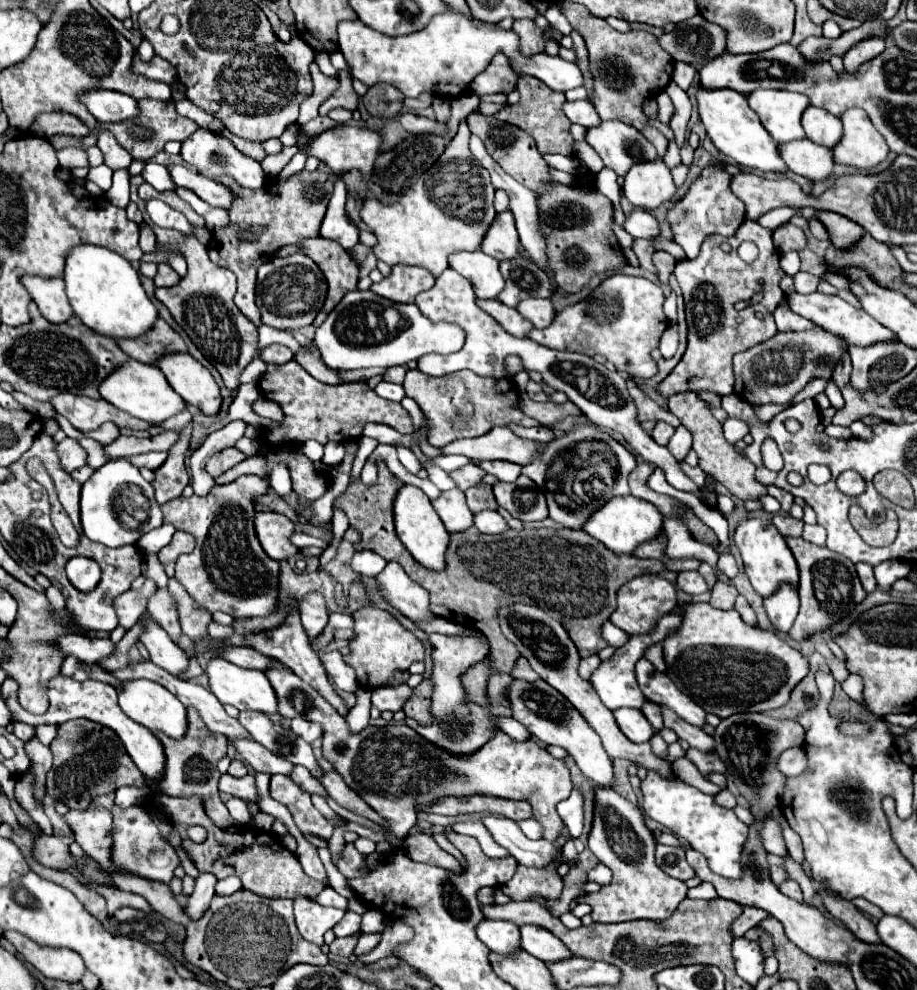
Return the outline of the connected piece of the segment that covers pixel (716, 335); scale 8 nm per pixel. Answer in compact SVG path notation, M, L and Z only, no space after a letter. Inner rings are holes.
M743 221L743 225L731 237L711 235L703 241L703 247L695 259L685 259L675 265L675 277L677 277L683 297L685 297L687 349L685 349L681 361L675 365L675 369L657 385L657 393L661 397L671 397L671 395L683 393L683 391L693 391L693 393L713 391L721 397L729 395L729 393L733 393L733 363L731 363L733 355L739 351L745 351L753 345L759 345L777 333L773 311L785 299L785 291L779 287L779 281L785 277L785 271L779 265L779 251L775 249L775 245L771 241L771 231L763 229L755 221ZM743 241L751 241L759 247L759 257L751 265L741 261L737 255L737 247Z

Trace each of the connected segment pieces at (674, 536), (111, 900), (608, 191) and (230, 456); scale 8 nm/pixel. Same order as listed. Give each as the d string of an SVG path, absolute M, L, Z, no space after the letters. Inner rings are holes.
M664 517L664 531L668 538L667 547L665 547L665 553L671 557L671 559L699 559L701 563L709 563L715 571L715 575L723 581L723 583L729 583L733 585L733 581L719 571L717 567L718 555L709 547L709 545L703 545L699 541L695 541L691 537L691 533L687 531L685 523L681 521L680 517L667 518Z
M91 885L99 895L105 897L107 901L107 911L109 915L113 917L113 913L121 907L133 907L133 909L139 909L139 911L145 911L145 913L151 913L151 907L149 903L139 897L139 895L133 895L133 893L125 893L121 889L107 889L107 887L101 887L101 885Z
M603 167L603 169L597 173L595 187L597 187L599 193L603 193L603 195L607 195L607 197L611 199L615 223L617 223L619 227L623 227L623 217L625 217L625 213L623 213L623 209L621 209L621 187L619 187L619 183L617 183L617 175L615 175L611 169Z
M229 447L229 449L223 449L223 451L215 453L215 455L207 461L205 469L209 471L209 475L219 477L219 475L223 475L225 471L229 471L233 465L241 463L243 459L245 459L245 455L243 455L241 451L237 451L235 447Z

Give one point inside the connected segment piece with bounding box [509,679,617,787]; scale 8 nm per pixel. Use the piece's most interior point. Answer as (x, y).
(545, 712)

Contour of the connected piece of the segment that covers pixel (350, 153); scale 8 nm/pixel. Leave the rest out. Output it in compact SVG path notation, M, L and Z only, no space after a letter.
M341 125L335 129L329 129L309 143L309 153L323 161L333 173L345 173L345 171L359 171L363 177L371 177L371 169L375 169L375 157L379 157L383 145L383 137L377 131L363 129L363 127L349 127Z

